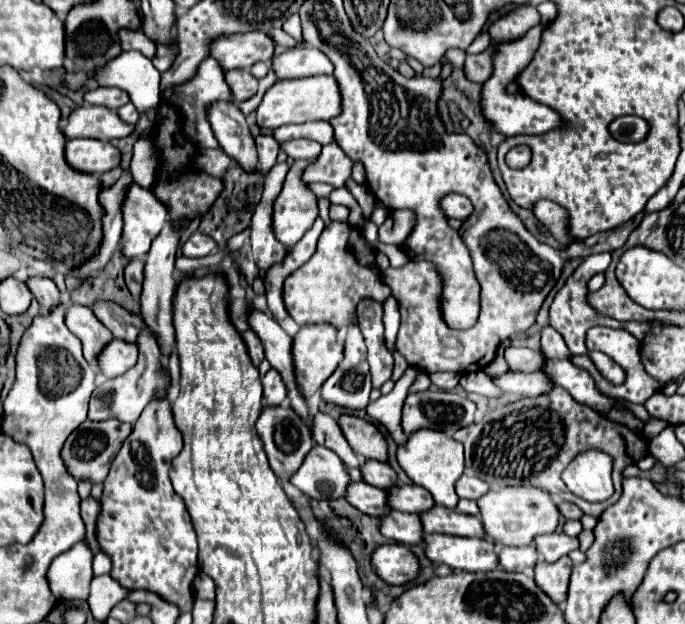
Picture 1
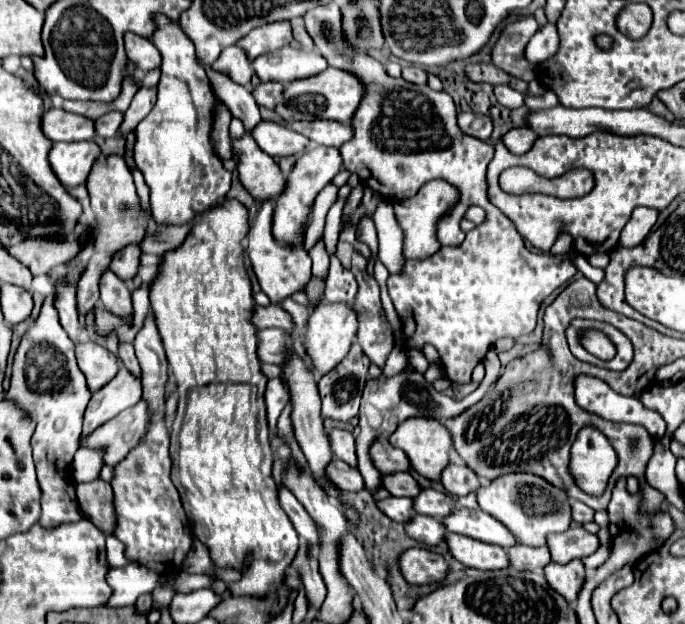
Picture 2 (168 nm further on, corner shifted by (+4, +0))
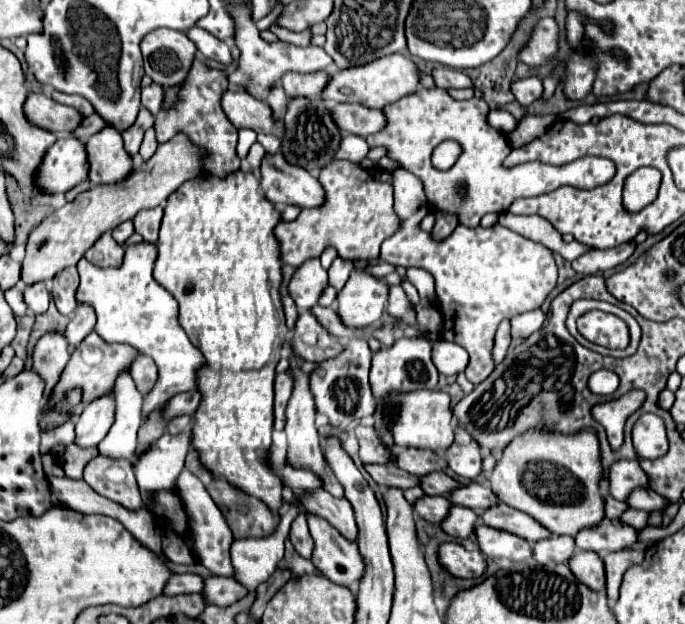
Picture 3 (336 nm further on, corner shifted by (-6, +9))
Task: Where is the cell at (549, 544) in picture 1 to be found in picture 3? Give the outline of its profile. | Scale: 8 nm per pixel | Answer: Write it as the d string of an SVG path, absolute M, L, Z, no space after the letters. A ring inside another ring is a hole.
M603 519L599 527L585 527L575 535L575 547L583 551L621 551L637 541L637 529L615 519Z

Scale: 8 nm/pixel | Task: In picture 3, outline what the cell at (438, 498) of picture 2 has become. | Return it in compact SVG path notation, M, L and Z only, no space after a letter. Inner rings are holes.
M469 483L469 485L457 487L455 491L449 493L449 499L453 505L469 507L475 513L483 513L485 509L489 509L497 503L497 497L493 495L493 491L479 483Z

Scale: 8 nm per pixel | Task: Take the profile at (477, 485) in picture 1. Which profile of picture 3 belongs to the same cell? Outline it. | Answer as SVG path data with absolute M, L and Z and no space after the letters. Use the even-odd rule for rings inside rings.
M465 429L455 431L453 445L445 451L447 465L461 477L475 479L481 473L481 449Z

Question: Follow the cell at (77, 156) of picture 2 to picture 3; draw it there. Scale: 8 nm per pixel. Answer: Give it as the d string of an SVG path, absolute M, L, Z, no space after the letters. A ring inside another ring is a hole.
M61 137L47 153L39 167L37 185L49 195L67 193L89 175L85 143L75 137Z

